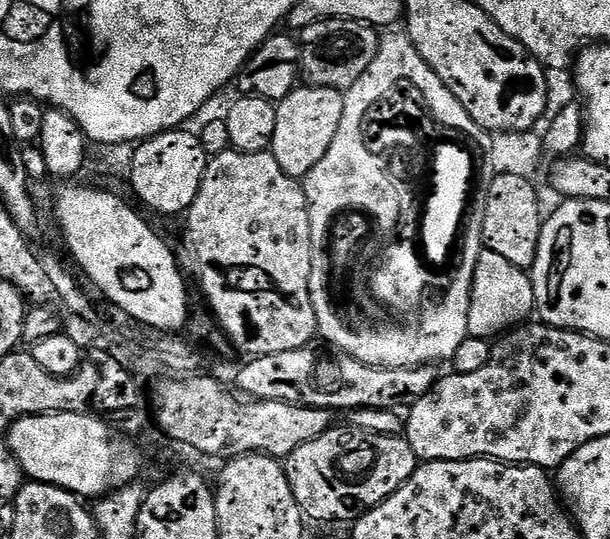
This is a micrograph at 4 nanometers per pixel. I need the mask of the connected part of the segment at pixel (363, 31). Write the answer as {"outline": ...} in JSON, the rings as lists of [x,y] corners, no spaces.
{"outline":[[[323,19],[299,32],[300,70],[311,86],[338,89],[347,92],[349,87],[365,75],[379,51],[381,32],[358,21]]]}

